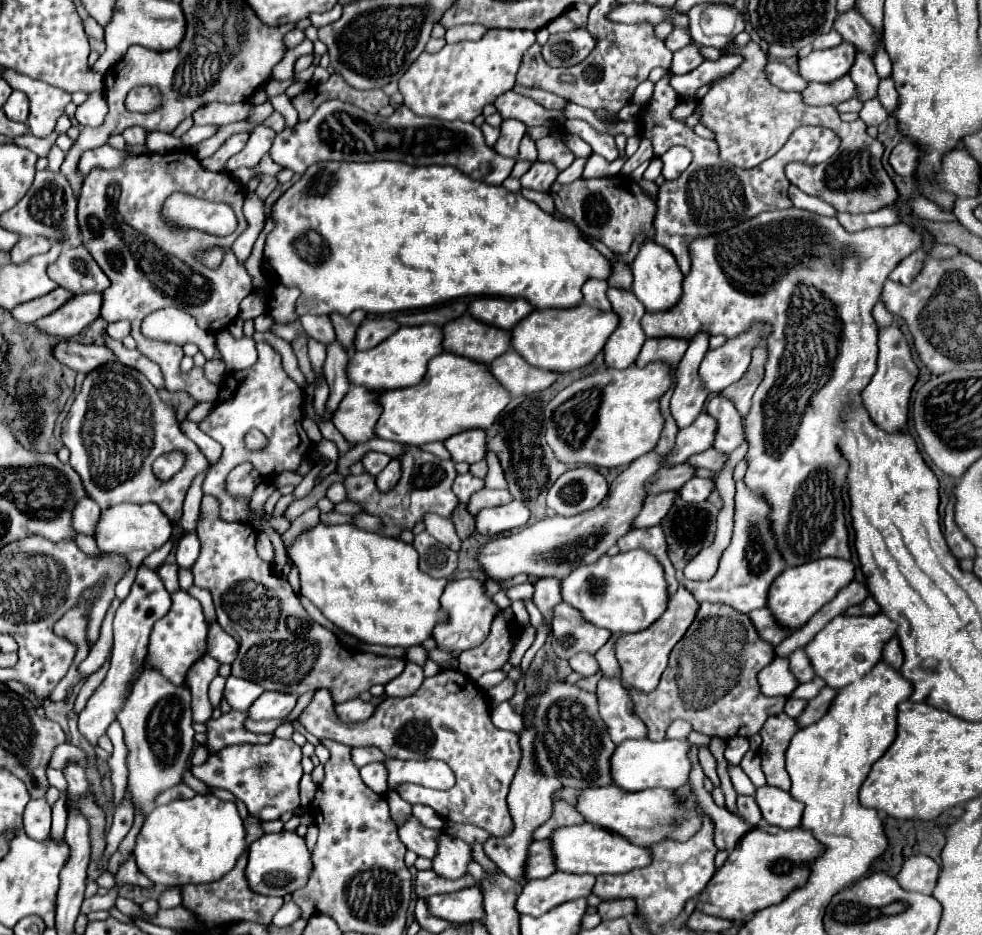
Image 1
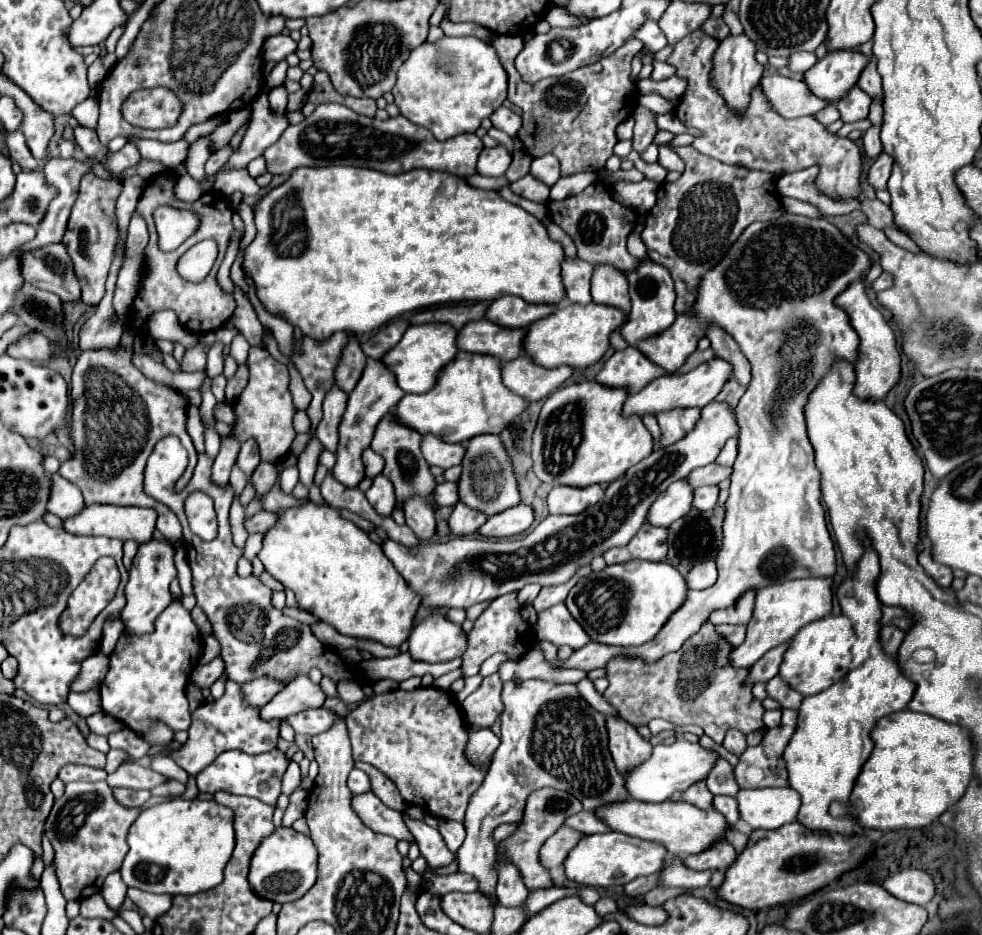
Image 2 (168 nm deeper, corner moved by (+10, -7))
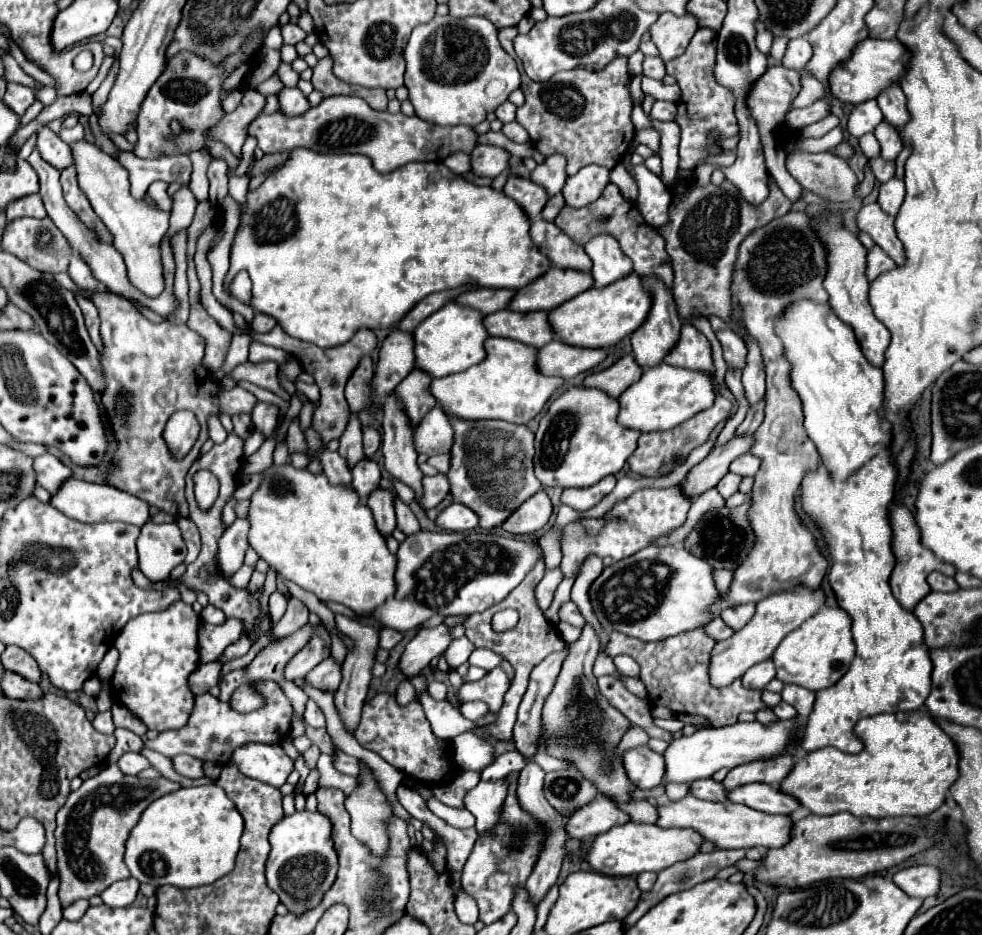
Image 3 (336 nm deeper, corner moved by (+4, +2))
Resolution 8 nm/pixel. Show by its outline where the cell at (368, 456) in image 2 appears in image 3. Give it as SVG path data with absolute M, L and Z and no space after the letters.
M363 427L363 451L367 457L371 457L381 445L381 433L373 427Z

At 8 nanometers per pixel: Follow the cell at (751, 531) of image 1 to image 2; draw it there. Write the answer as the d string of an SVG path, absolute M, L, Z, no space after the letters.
M749 590L733 606L711 612L709 622L711 624L747 624L753 614L753 600L755 600L755 592Z

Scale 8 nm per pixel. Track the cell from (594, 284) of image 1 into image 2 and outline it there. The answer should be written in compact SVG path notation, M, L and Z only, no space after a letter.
M565 258L563 262L563 284L567 290L567 298L575 304L591 302L591 276L593 266L579 258Z

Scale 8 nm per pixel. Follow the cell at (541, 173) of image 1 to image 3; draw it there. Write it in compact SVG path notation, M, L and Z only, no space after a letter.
M511 177L505 183L503 193L513 199L529 219L539 217L539 213L543 211L545 203L547 203L547 193L545 189L541 189L541 185L535 185L531 179L525 177Z

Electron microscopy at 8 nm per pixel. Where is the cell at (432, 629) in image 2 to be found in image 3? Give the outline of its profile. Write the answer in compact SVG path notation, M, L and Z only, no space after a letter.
M445 625L419 631L407 643L399 659L399 665L397 665L399 673L403 673L403 677L415 677L429 665L433 657L445 653L449 645L451 645L451 633L449 633L449 627Z

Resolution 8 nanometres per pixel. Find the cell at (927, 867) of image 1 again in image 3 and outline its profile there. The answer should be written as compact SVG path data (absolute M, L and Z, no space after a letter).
M913 865L895 873L893 881L899 889L903 889L909 897L931 897L939 893L941 873L933 865Z

